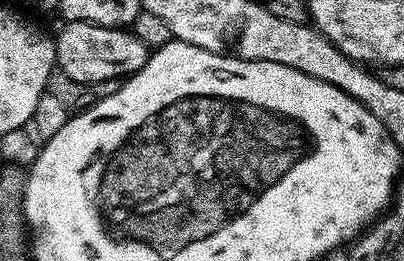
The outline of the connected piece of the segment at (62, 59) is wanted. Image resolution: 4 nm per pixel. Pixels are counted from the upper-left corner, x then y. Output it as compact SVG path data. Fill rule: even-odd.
M66 22L63 27L63 30L56 34L54 56L57 69L63 70L68 76L72 76L72 80L80 80L81 82L99 82L113 78L125 80L131 74L140 72L140 68L144 68L144 64L149 60L152 53L151 47L139 40L133 29L130 28L97 26L91 22Z

